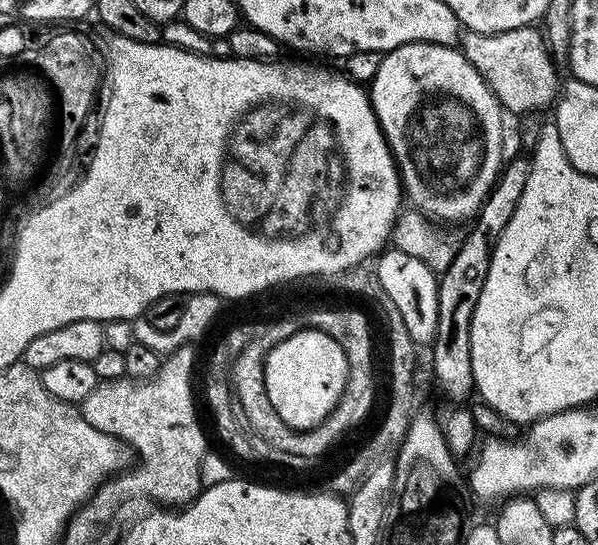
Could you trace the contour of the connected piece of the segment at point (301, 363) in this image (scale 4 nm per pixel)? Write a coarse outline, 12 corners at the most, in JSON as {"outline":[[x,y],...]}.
{"outline":[[300,329],[262,387],[285,425],[325,422],[348,379],[333,336]]}

